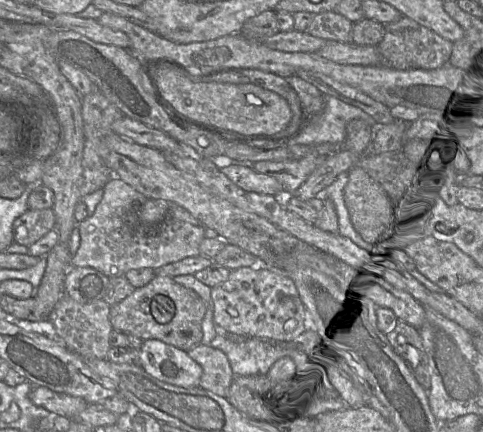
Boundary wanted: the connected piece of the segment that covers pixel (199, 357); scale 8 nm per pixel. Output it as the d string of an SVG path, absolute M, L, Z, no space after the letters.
M199 344L187 353L202 368L199 386L227 398L234 374L225 353L210 345L203 344Z

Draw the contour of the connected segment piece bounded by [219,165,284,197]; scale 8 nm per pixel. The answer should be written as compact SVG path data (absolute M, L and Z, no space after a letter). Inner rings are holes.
M230 165L219 170L236 186L245 191L284 197L282 185L275 178L258 173L253 166Z

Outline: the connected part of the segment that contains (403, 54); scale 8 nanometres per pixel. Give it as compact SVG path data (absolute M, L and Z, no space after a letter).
M402 17L399 21L385 25L384 37L377 48L382 56L382 66L397 70L432 70L449 64L453 44L454 42L441 37L413 19Z

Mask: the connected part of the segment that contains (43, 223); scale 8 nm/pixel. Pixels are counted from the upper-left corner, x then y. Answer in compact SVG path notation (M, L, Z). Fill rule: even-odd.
M51 208L28 209L13 222L13 240L17 244L30 247L54 228L55 216Z

